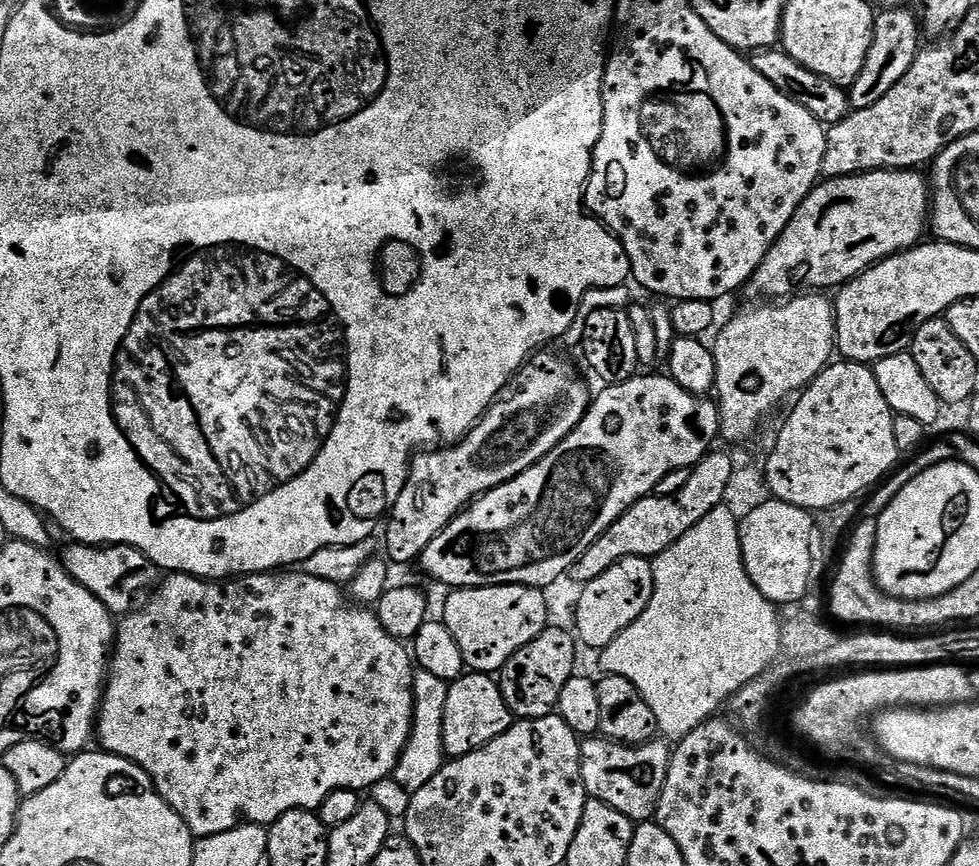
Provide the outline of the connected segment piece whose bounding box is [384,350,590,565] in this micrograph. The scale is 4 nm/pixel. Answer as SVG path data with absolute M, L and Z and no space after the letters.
M541 350L529 359L528 363L512 377L504 391L493 400L492 405L484 412L484 416L465 434L458 444L441 447L439 450L428 450L413 459L406 478L406 486L402 486L402 494L398 494L398 502L394 502L390 515L387 517L388 529L384 532L384 548L388 551L387 559L393 565L408 564L415 561L446 530L451 520L460 515L469 504L485 492L494 490L530 470L562 438L574 431L578 422L588 412L590 392L588 384L576 373L576 368L564 356L553 350Z

